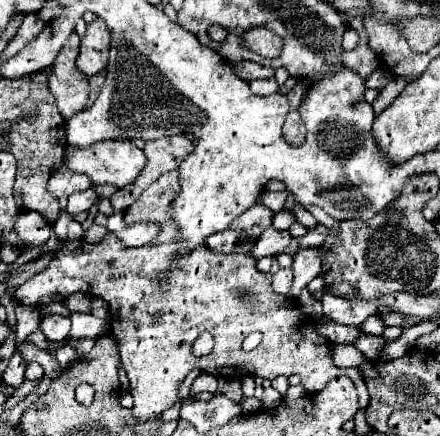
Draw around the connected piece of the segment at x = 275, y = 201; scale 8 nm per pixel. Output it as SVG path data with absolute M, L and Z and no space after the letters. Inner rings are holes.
M267 191L267 193L263 193L263 201L261 201L261 203L263 203L265 207L269 207L273 213L279 213L279 211L283 211L285 199L287 199L287 191L283 191L283 193Z

